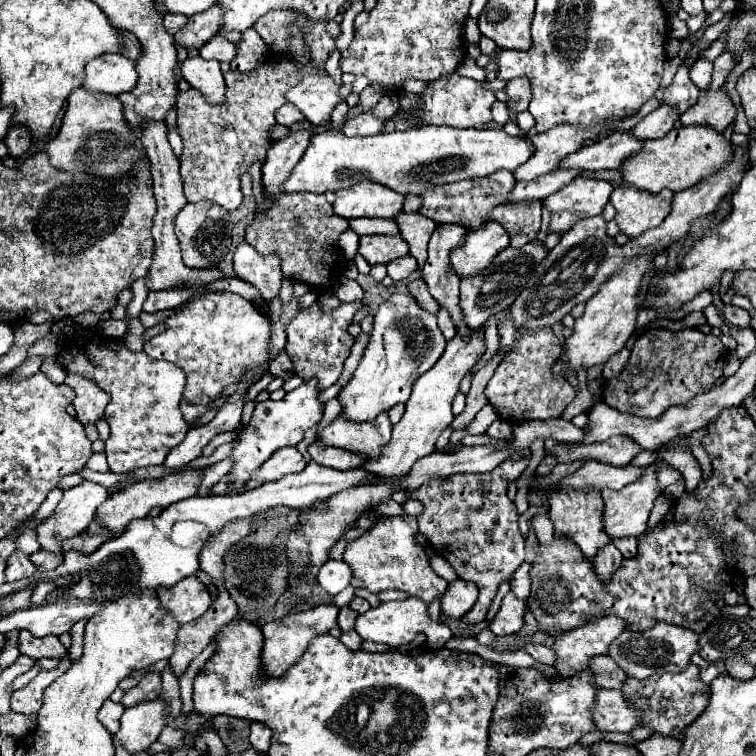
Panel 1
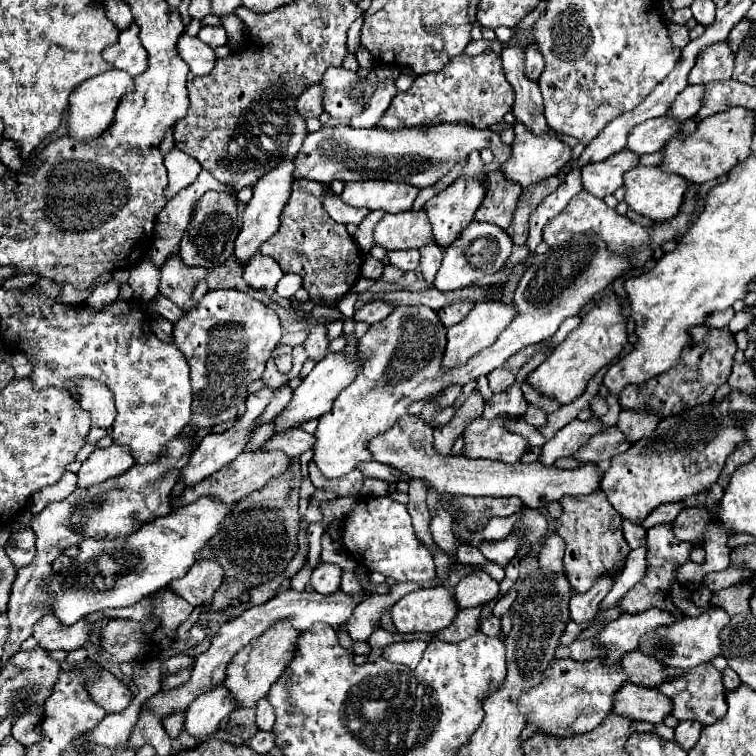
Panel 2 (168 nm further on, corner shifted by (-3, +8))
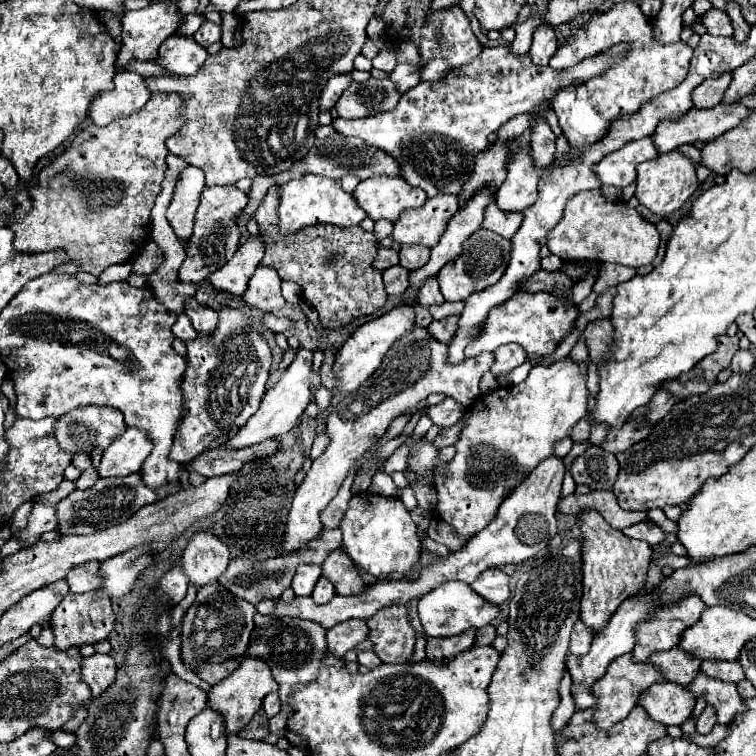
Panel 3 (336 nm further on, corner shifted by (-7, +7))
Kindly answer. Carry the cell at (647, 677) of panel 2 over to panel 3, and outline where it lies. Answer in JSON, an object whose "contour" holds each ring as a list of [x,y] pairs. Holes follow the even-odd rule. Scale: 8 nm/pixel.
{"contour":[[[682,648],[666,650],[664,654],[652,654],[648,660],[656,668],[662,668],[666,682],[676,682],[682,686],[688,686],[700,672],[700,658],[696,658],[690,652],[684,652]]]}

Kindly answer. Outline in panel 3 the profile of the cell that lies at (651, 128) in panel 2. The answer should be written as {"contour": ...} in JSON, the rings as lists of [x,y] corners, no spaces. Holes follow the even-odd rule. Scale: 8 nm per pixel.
{"contour":[[[718,104],[714,108],[708,108],[708,110],[698,110],[698,108],[692,108],[690,112],[686,112],[682,118],[678,120],[672,120],[672,122],[660,122],[660,126],[656,128],[654,132],[654,144],[658,148],[660,154],[666,154],[670,150],[676,150],[678,146],[682,144],[694,144],[694,142],[712,142],[716,140],[720,134],[732,130],[734,126],[738,126],[746,116],[750,114],[750,108],[742,106],[742,104],[732,104],[732,106],[724,106],[724,104]]]}

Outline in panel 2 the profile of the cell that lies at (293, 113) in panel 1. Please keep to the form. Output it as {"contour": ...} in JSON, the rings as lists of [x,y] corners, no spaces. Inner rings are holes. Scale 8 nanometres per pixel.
{"contour":[[[312,85],[310,89],[306,89],[298,101],[296,101],[296,111],[298,115],[302,115],[304,119],[310,119],[310,117],[320,117],[322,109],[320,109],[320,87],[318,85]]]}

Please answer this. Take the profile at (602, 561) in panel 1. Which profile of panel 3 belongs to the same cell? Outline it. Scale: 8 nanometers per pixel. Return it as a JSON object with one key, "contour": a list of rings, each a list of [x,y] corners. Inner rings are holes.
{"contour":[[[578,620],[572,630],[572,640],[570,640],[568,652],[576,654],[576,656],[584,656],[584,654],[588,654],[590,644],[592,644],[592,634],[588,634],[588,628],[584,626],[584,622]]]}

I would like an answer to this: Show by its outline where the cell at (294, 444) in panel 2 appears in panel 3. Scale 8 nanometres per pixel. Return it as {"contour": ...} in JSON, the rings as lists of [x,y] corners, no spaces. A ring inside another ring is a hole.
{"contour":[[[268,438],[268,440],[254,444],[254,446],[244,446],[244,448],[218,446],[218,448],[206,450],[204,454],[200,454],[200,458],[194,458],[184,468],[188,472],[198,472],[204,478],[212,478],[212,476],[236,472],[246,462],[252,462],[256,458],[266,458],[272,452],[276,452],[276,440],[274,438]]]}

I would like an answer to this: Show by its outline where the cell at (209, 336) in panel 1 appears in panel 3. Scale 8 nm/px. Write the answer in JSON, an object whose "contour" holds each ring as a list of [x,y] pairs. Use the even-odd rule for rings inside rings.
{"contour":[[[226,306],[218,314],[220,320],[212,336],[198,336],[186,344],[188,368],[180,382],[184,412],[170,450],[170,460],[178,464],[186,464],[200,456],[212,440],[228,434],[234,426],[244,426],[264,398],[264,386],[272,362],[270,346],[262,334],[252,330],[250,320],[240,310]]]}

